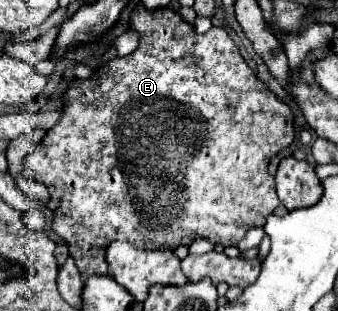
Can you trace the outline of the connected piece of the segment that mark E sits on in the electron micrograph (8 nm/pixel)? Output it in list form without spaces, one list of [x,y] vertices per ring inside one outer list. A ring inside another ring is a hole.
[[[129,18],[129,28],[139,34],[139,46],[135,52],[131,52],[125,58],[113,58],[105,62],[91,78],[79,80],[75,78],[65,92],[61,94],[61,118],[57,124],[47,130],[45,138],[35,146],[35,150],[25,158],[23,174],[29,180],[41,182],[47,186],[51,198],[59,198],[61,206],[55,210],[53,230],[69,244],[69,254],[75,258],[77,268],[83,276],[93,274],[107,274],[107,260],[105,260],[105,248],[115,240],[131,242],[135,248],[141,250],[175,250],[177,246],[185,244],[189,246],[195,238],[207,238],[213,244],[223,246],[237,246],[245,232],[253,226],[263,226],[267,214],[271,214],[279,206],[275,180],[269,176],[267,166],[269,160],[287,148],[293,138],[293,114],[285,102],[281,102],[263,82],[257,80],[255,72],[247,66],[243,56],[239,54],[237,44],[231,40],[225,28],[213,26],[207,34],[199,36],[195,34],[195,28],[181,18]]]

